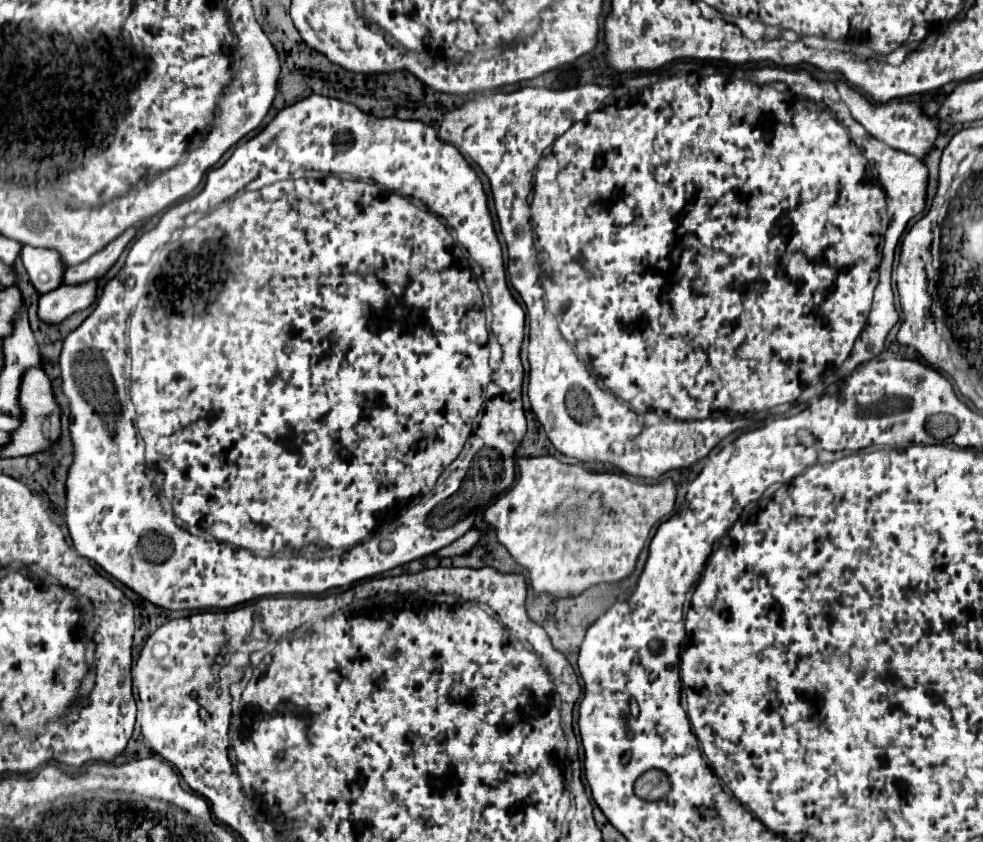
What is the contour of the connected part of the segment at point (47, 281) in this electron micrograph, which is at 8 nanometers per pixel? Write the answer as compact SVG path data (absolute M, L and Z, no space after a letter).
M24 246L20 256L34 288L40 294L56 290L62 284L66 266L64 262L60 262L60 254L56 254L56 250Z

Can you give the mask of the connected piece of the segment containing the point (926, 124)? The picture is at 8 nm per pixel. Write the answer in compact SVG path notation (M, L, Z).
M840 82L838 84L838 92L842 96L842 100L846 102L846 106L850 108L852 116L876 138L880 138L882 142L886 142L888 146L902 150L906 154L912 154L916 158L922 158L934 144L936 134L938 134L938 120L936 118L928 118L922 114L918 104L912 102L886 102L886 104L870 104L862 94L858 94L854 88L850 88L848 84Z

